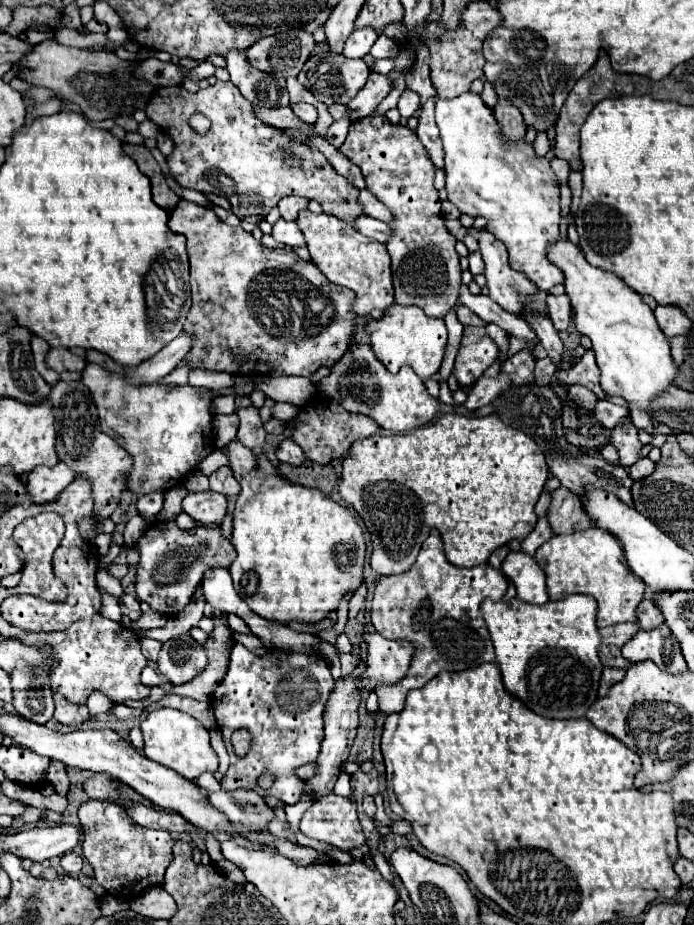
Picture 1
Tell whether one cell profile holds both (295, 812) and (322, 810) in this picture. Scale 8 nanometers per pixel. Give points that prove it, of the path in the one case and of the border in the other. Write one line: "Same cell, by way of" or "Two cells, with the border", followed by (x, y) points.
Two cells, with the border (314, 802), (307, 809), (307, 811), (305, 811), (305, 814), (301, 819), (299, 827), (308, 838), (332, 845), (333, 847), (336, 847), (336, 850)

